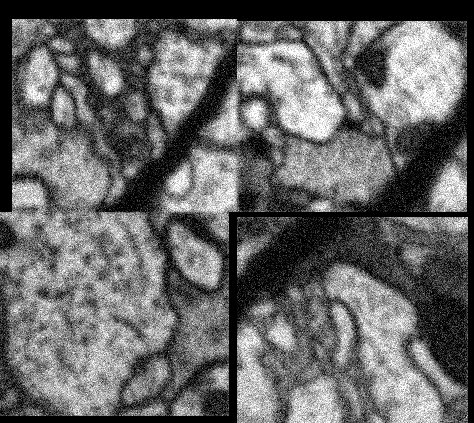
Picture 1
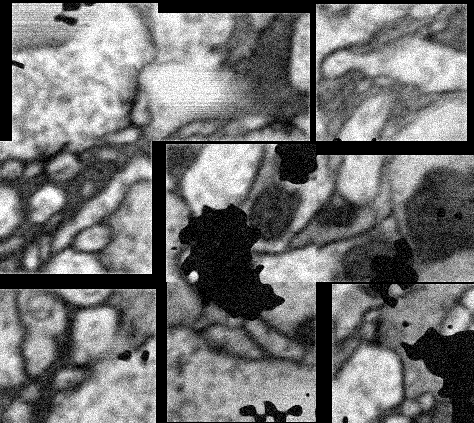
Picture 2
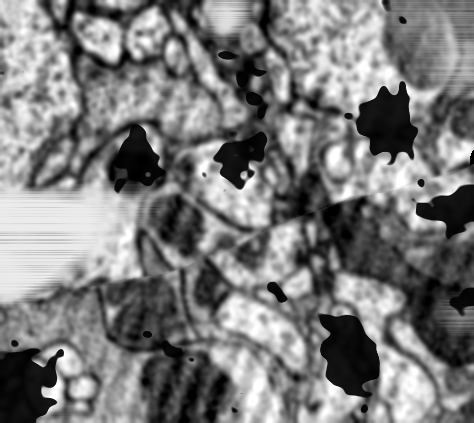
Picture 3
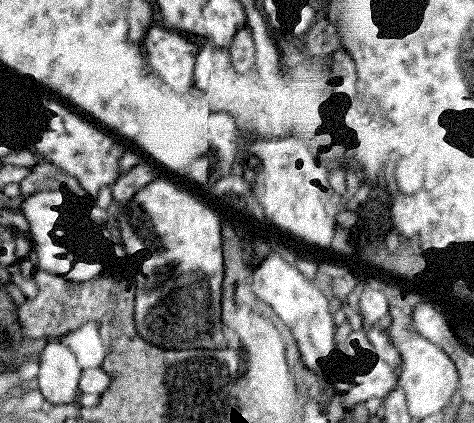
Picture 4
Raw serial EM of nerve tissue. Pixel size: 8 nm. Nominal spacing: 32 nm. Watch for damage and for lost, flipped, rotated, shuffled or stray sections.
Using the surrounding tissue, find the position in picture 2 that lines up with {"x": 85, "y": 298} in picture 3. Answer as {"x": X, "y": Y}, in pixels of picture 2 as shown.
{"x": 391, "y": 318}

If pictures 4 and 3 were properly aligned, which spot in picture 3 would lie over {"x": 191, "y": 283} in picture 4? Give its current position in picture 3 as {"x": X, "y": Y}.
{"x": 153, "y": 291}

